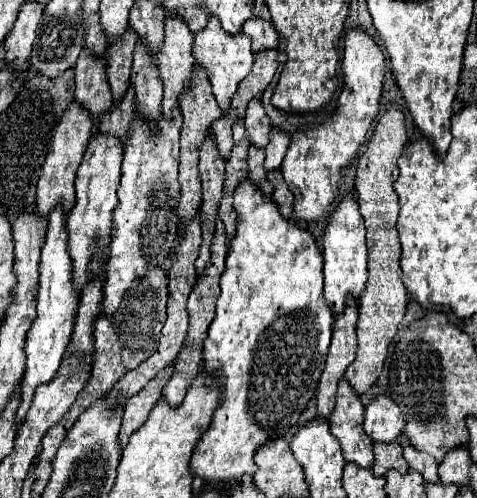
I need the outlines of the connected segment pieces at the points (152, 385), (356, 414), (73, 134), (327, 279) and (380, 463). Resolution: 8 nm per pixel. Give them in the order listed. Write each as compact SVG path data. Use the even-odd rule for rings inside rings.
M172 365L162 369L162 373L158 373L158 377L154 377L142 391L138 391L124 407L124 417L122 417L122 427L118 433L118 447L120 451L126 449L128 437L148 419L150 409L158 403L160 399L160 391L166 385L166 381L170 379L172 373Z
M346 379L338 383L336 407L330 419L330 431L342 445L342 457L346 463L356 463L362 469L372 467L372 441L362 429L364 407L360 399L350 391Z
M74 103L68 111L66 117L58 123L58 129L54 129L52 137L52 147L46 157L46 163L42 167L42 177L38 179L38 197L36 197L36 215L42 219L48 219L48 215L60 205L64 209L64 219L72 211L76 203L76 191L74 191L74 181L76 181L76 171L82 163L86 145L90 141L90 119L82 109L78 109L78 103Z
M354 195L342 197L340 205L330 215L330 221L326 225L326 233L322 239L324 247L324 299L330 305L330 311L334 317L340 317L344 313L348 299L360 299L362 291L366 289L368 271L366 271L366 229L362 215L358 211L358 203Z
M374 443L374 467L372 471L378 477L384 477L390 469L396 469L400 473L408 473L408 465L402 457L402 445L378 445Z

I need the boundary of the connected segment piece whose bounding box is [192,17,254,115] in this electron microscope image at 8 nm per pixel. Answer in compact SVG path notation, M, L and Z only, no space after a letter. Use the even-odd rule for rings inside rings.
M210 17L206 29L198 31L194 37L194 47L192 47L192 55L196 59L196 63L206 71L210 83L212 83L212 93L222 109L222 113L226 115L230 109L230 101L236 93L238 83L250 73L252 63L254 63L254 55L250 51L250 39L242 33L238 35L226 35L224 29L220 27L220 21L216 17Z

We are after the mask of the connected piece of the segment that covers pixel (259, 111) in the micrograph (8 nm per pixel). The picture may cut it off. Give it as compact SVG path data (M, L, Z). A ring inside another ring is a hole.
M258 99L250 101L244 123L246 123L250 143L258 149L264 149L268 145L268 137L270 137L270 119Z

